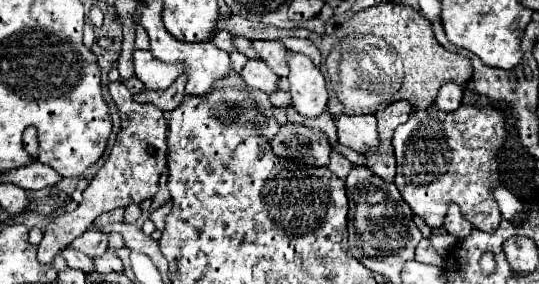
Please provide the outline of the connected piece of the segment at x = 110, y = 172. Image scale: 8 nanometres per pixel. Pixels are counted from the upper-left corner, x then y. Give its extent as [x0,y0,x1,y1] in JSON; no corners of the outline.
[38,81,168,263]

